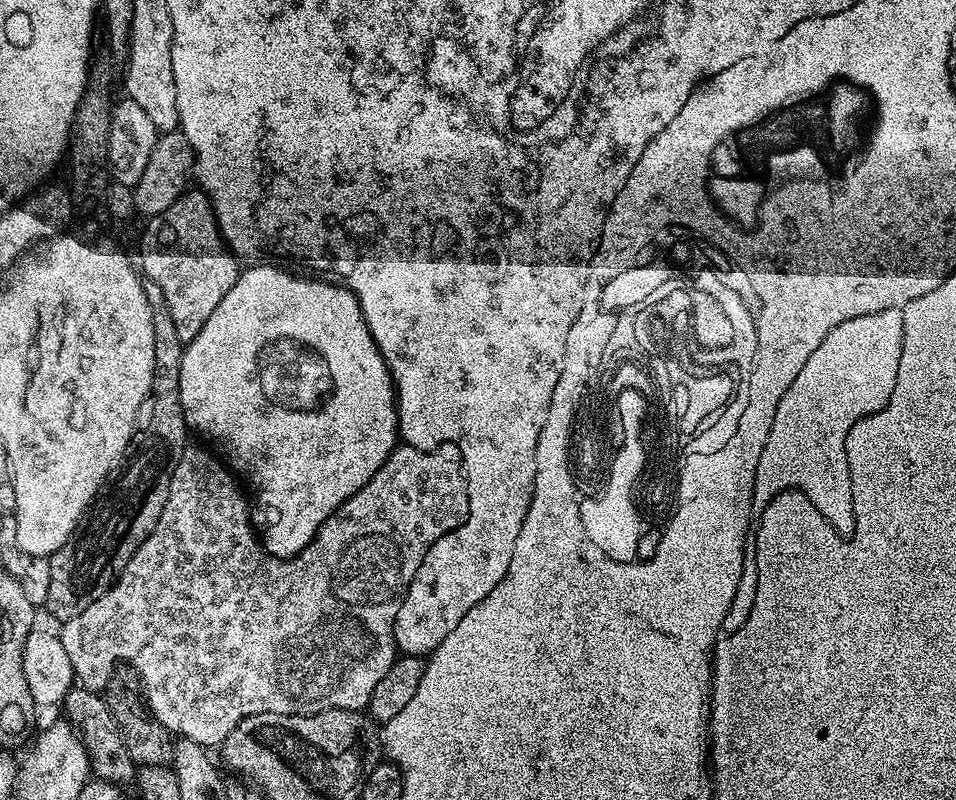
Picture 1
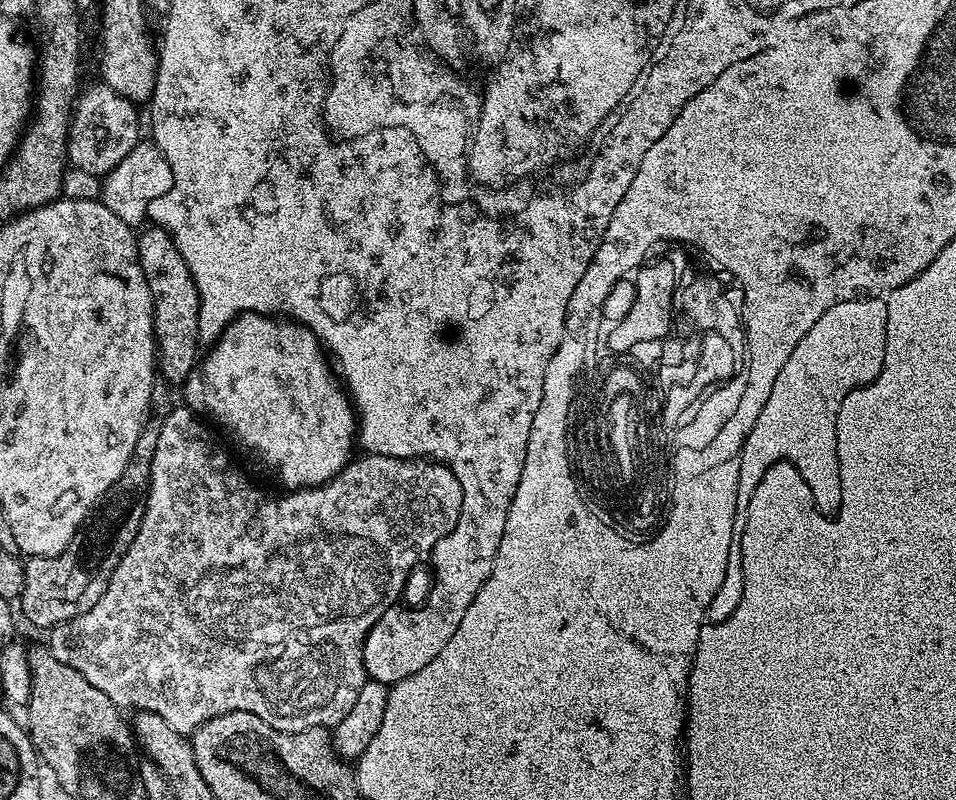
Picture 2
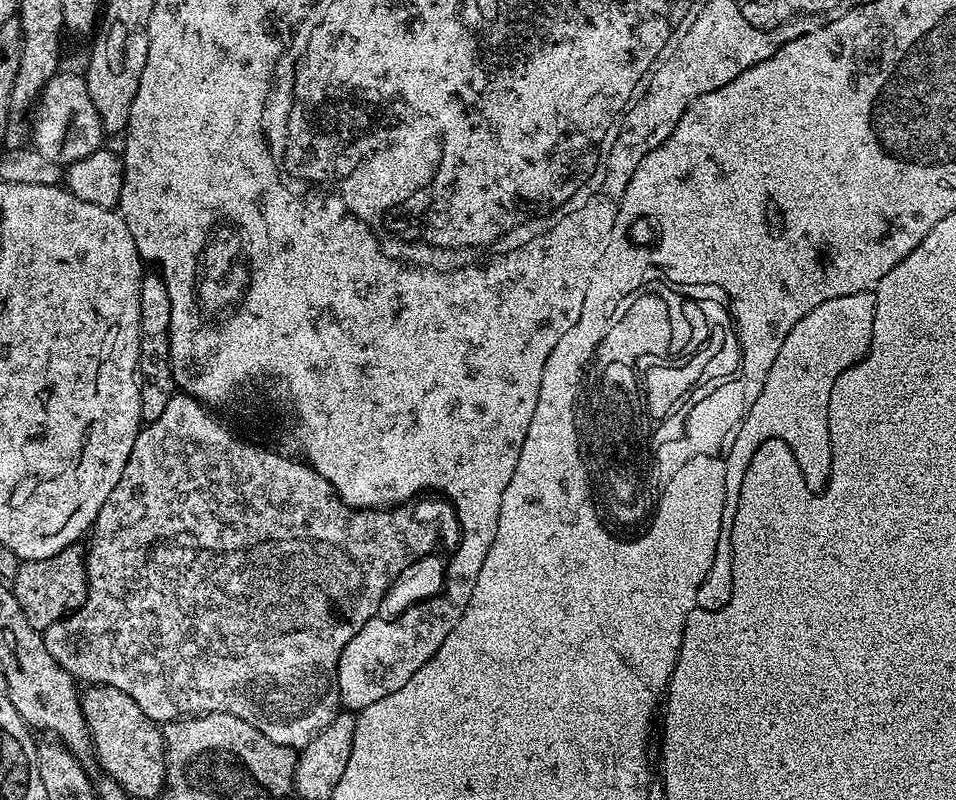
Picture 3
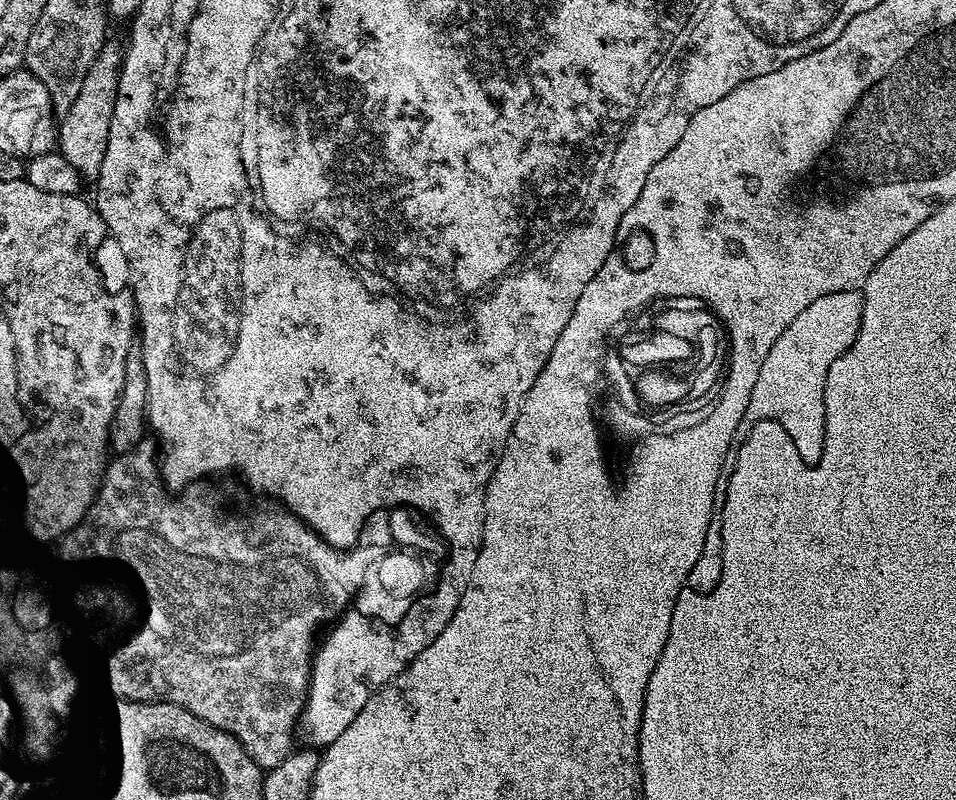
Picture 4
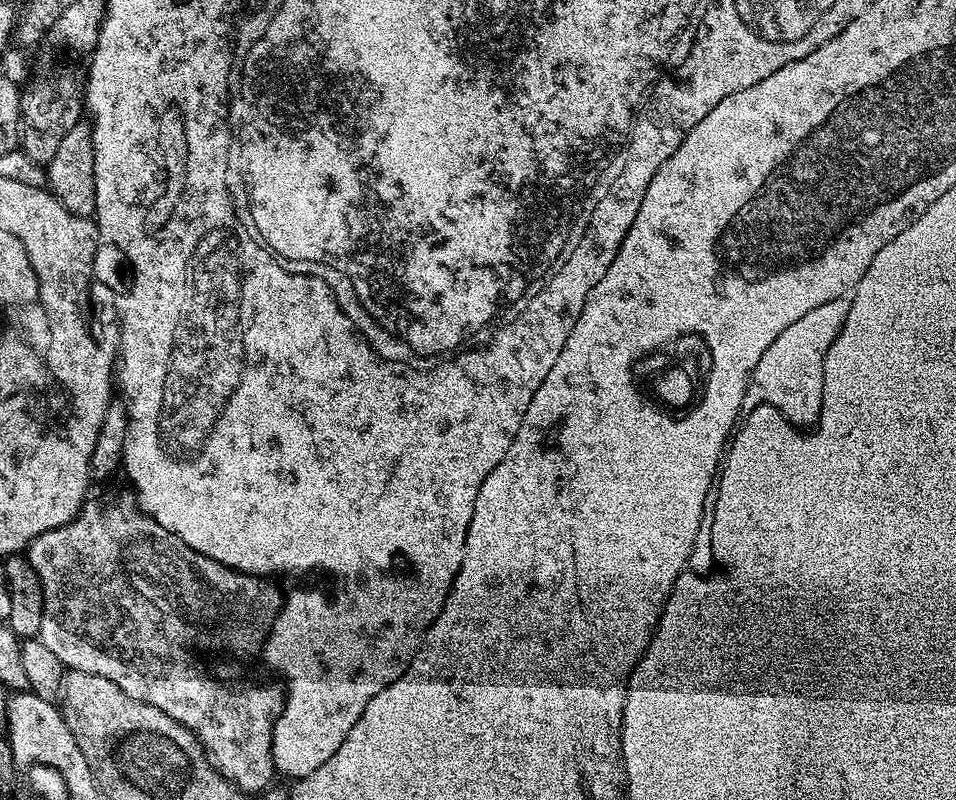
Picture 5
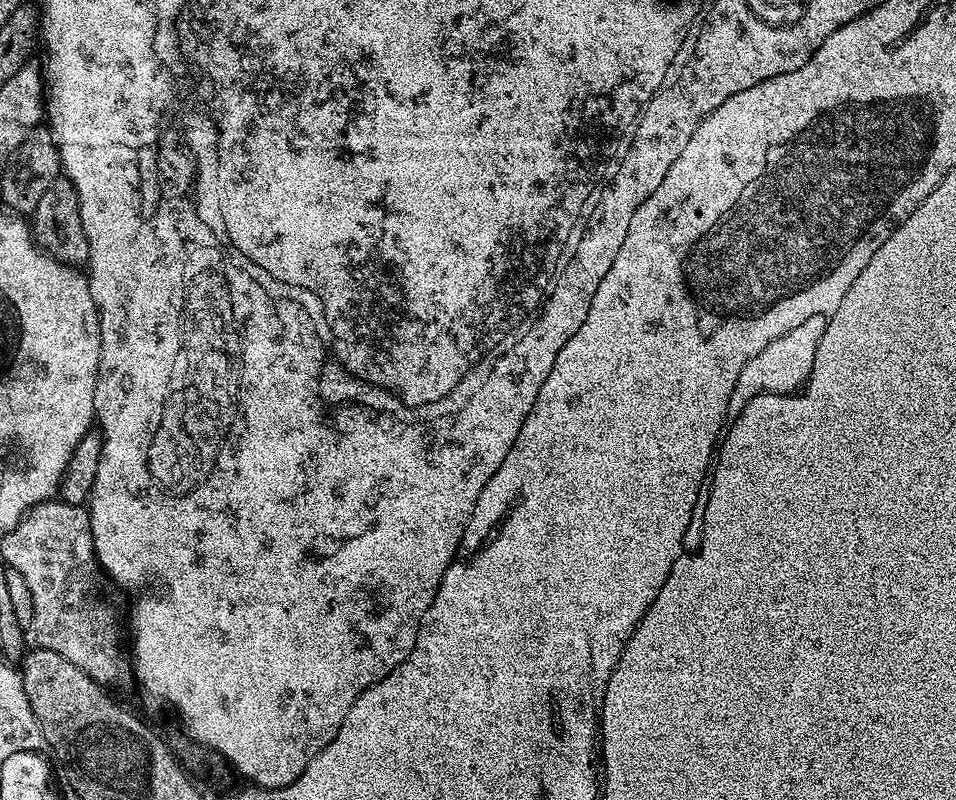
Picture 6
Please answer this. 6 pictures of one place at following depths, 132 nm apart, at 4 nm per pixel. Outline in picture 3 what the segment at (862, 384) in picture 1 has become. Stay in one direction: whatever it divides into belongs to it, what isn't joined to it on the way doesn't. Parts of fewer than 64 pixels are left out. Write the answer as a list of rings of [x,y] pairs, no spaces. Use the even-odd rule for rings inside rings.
[[[875,291],[859,292],[858,294],[846,294],[842,298],[830,298],[822,302],[822,306],[814,306],[810,314],[806,314],[786,334],[786,342],[782,342],[782,350],[778,350],[778,358],[774,358],[774,366],[770,366],[770,374],[766,374],[766,386],[762,386],[762,394],[754,398],[754,406],[744,415],[744,421],[740,423],[742,436],[748,436],[748,442],[761,440],[767,445],[775,442],[783,446],[788,440],[788,434],[796,434],[796,430],[808,432],[812,436],[816,450],[816,456],[822,450],[822,460],[826,460],[826,434],[832,433],[832,425],[828,411],[830,410],[830,398],[834,394],[834,382],[838,382],[840,375],[850,366],[858,363],[870,350],[870,342],[874,334],[874,306],[876,305]]]

